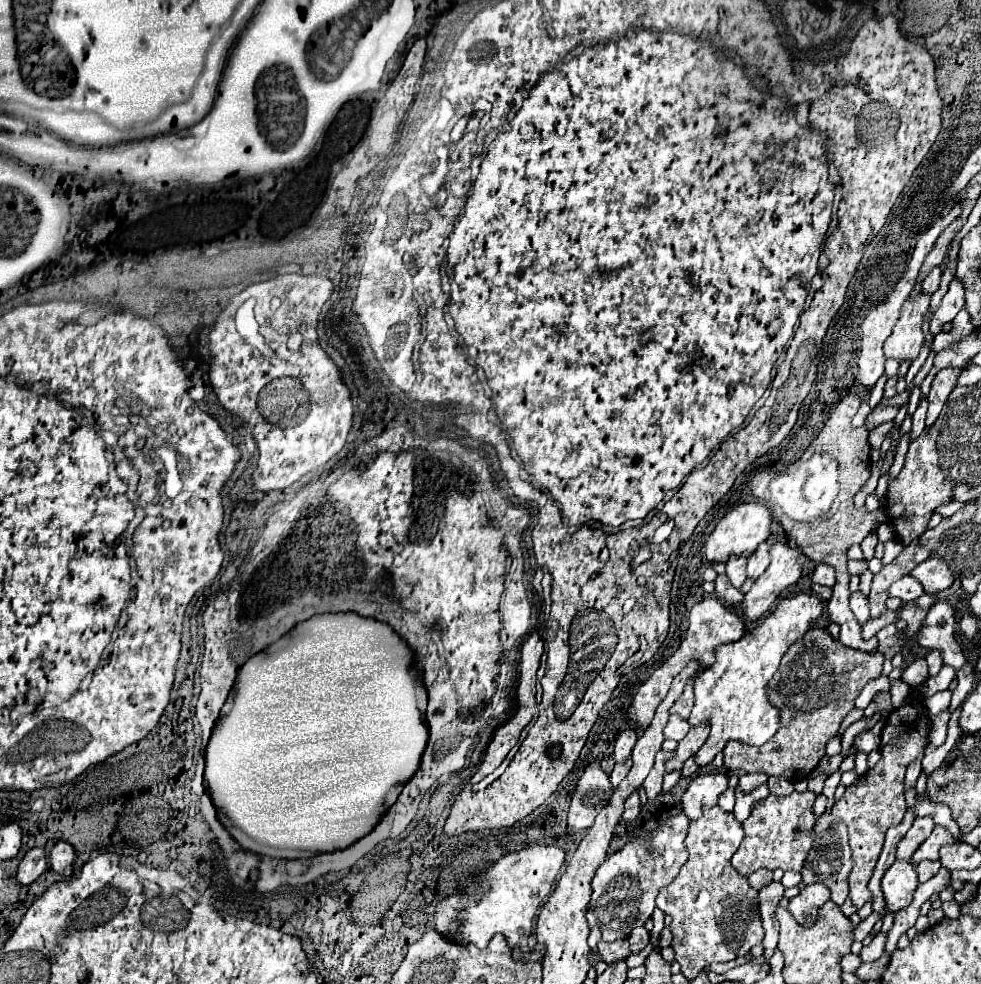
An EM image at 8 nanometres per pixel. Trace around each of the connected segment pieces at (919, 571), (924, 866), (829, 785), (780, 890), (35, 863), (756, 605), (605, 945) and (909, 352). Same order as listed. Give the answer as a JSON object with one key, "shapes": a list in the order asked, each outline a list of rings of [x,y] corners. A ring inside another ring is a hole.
{"shapes":[[[[932,554],[926,562],[918,564],[912,572],[910,572],[916,580],[920,580],[920,584],[924,586],[926,594],[938,594],[940,590],[946,590],[952,586],[954,578],[948,570],[948,566],[944,564],[944,560],[940,560],[940,556]]],[[[924,860],[924,862],[920,862],[920,864],[916,866],[918,880],[920,880],[920,882],[926,882],[928,878],[932,878],[932,876],[938,872],[940,866],[942,866],[940,860]]],[[[837,770],[831,774],[824,783],[822,793],[827,797],[829,801],[828,807],[824,812],[825,815],[829,815],[831,813],[831,808],[835,803],[834,792],[836,791],[837,786],[840,784],[840,776],[841,773]]],[[[770,882],[758,894],[758,910],[760,910],[760,918],[764,924],[764,932],[766,932],[766,936],[762,940],[766,962],[772,958],[776,944],[778,944],[778,922],[774,918],[774,910],[782,896],[784,896],[784,886],[780,882]]],[[[32,848],[24,854],[16,870],[16,882],[22,886],[32,884],[46,870],[46,854],[42,848]]],[[[776,542],[770,548],[770,566],[764,570],[760,578],[756,578],[754,586],[744,594],[742,610],[748,622],[758,622],[764,614],[772,610],[782,590],[786,590],[790,584],[798,582],[802,574],[800,564],[802,550],[794,544],[782,544]]],[[[616,940],[616,942],[600,942],[598,952],[602,954],[606,964],[612,964],[618,960],[626,960],[630,954],[630,948],[626,940]]],[[[920,294],[916,300],[904,302],[900,320],[896,322],[892,334],[884,344],[886,358],[914,360],[920,354],[924,344],[922,320],[924,320],[924,314],[928,312],[928,304],[930,304],[928,294]]]]}

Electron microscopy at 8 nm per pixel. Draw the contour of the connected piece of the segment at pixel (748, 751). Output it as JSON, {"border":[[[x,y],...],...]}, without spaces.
{"border":[[[810,628],[808,634],[790,646],[780,668],[768,682],[770,702],[780,708],[780,730],[762,746],[750,746],[738,740],[728,742],[724,748],[724,766],[742,774],[764,772],[786,780],[810,776],[826,754],[828,740],[836,736],[840,722],[854,708],[854,700],[864,684],[882,674],[884,660],[886,656],[880,650],[876,654],[864,654],[834,640],[826,628]]]}

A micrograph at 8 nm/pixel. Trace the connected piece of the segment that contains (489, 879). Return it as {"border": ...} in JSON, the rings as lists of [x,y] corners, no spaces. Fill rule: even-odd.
{"border":[[[532,846],[532,848],[524,848],[524,850],[518,850],[514,854],[506,854],[502,858],[498,858],[480,878],[480,882],[476,884],[470,884],[466,890],[464,890],[464,936],[462,936],[462,942],[474,942],[476,946],[484,948],[488,944],[488,940],[494,936],[494,934],[504,934],[508,944],[510,946],[520,946],[524,952],[526,952],[526,940],[532,932],[532,926],[534,926],[534,916],[536,916],[536,910],[546,902],[546,898],[550,896],[552,892],[552,886],[554,886],[554,880],[560,872],[564,864],[564,852],[556,846]]]}

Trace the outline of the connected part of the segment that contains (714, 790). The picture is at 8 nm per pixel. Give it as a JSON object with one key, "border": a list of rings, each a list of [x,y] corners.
{"border":[[[724,774],[696,776],[682,794],[682,810],[690,820],[696,820],[702,816],[702,808],[712,808],[726,788],[728,778]]]}

